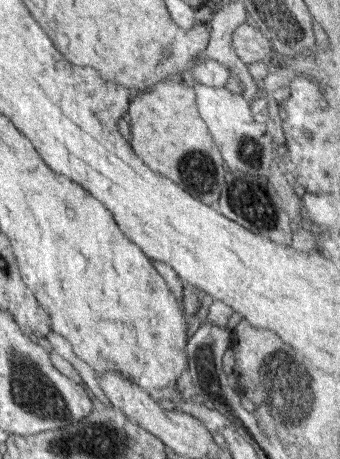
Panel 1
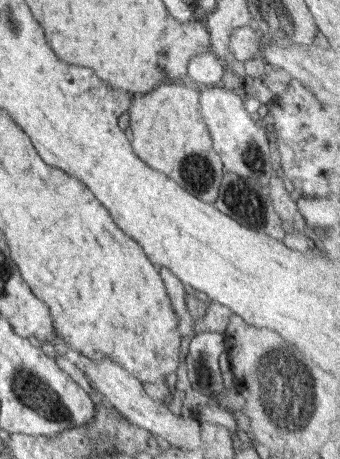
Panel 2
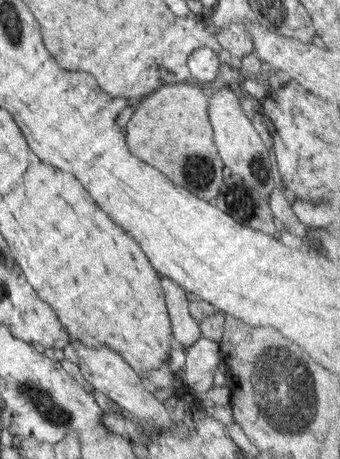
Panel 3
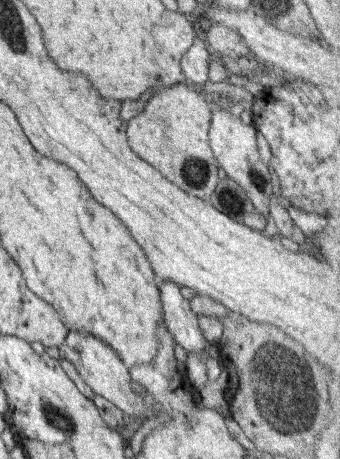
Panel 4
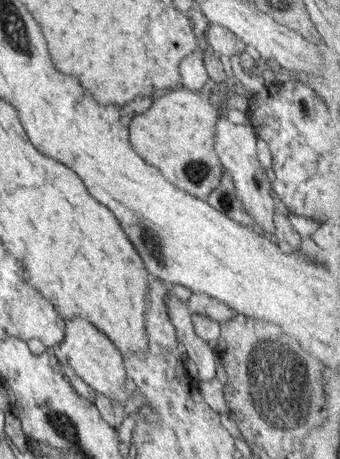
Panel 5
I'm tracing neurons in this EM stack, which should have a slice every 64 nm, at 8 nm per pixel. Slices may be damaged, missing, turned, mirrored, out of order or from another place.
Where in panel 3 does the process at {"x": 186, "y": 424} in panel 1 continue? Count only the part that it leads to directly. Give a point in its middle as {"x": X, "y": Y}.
{"x": 106, "y": 369}

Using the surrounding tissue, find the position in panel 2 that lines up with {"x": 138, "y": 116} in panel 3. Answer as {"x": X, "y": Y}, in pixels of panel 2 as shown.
{"x": 139, "y": 115}

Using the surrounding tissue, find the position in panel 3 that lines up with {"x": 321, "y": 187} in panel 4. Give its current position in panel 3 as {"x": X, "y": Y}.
{"x": 322, "y": 187}

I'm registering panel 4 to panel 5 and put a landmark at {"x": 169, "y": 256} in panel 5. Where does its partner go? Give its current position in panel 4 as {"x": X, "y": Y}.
{"x": 170, "y": 257}

